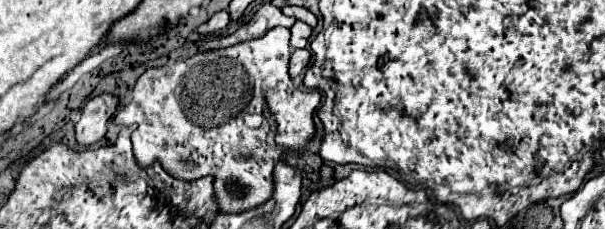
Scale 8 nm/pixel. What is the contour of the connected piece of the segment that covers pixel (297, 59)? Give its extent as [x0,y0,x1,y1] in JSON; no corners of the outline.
[289,49,311,77]

